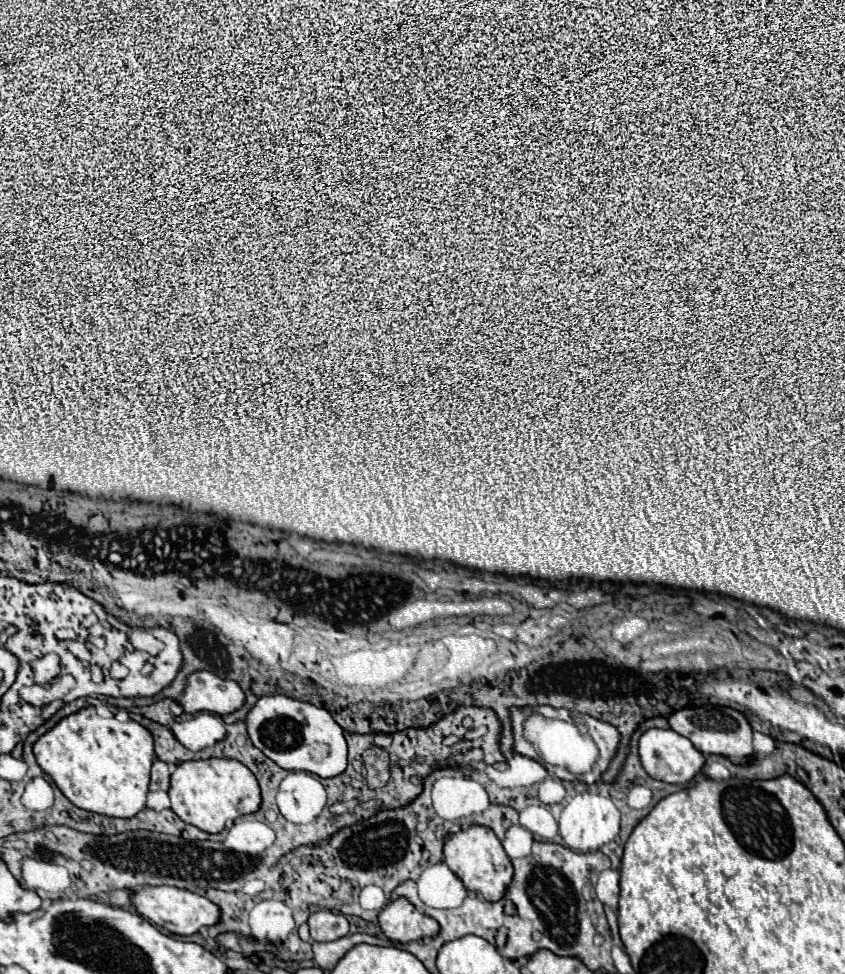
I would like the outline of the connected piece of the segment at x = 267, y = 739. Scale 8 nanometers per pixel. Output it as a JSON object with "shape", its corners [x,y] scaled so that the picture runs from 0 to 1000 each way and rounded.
{"shape":[[[336,713],[310,715],[293,731],[291,747],[298,764],[336,791],[360,791],[381,799],[393,799],[409,791],[407,749],[386,727]]]}

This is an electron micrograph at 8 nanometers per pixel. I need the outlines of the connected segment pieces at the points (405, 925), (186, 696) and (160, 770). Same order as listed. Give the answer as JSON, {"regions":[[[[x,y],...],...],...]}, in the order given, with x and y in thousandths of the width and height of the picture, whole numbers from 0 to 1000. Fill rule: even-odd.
{"regions":[[[[471,922],[459,926],[447,938],[450,955],[466,967],[488,967],[504,961],[514,961],[521,951],[514,943],[499,938],[485,924]]],[[[249,688],[227,690],[220,696],[220,704],[213,715],[213,725],[222,733],[244,729],[265,735],[282,729],[286,723],[289,723],[289,710],[282,704],[282,700],[260,696]]],[[[185,778],[180,784],[178,811],[199,811],[199,809],[201,809],[201,786]]]]}

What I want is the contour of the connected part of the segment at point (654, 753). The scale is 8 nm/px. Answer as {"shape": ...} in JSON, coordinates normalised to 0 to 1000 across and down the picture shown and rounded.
{"shape":[[[783,747],[764,749],[755,760],[755,774],[757,774],[757,782],[769,799],[781,801],[781,803],[793,803],[793,805],[812,805],[833,786],[833,774],[828,774],[814,758],[800,754],[793,747],[791,749],[783,749]]]}

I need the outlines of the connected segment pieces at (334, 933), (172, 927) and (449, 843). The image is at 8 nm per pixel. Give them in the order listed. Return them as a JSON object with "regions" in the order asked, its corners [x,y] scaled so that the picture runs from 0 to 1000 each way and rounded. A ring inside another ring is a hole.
{"regions":[[[[379,934],[372,936],[364,943],[364,951],[367,951],[367,961],[374,967],[391,967],[391,965],[400,965],[405,961],[412,959],[412,943],[402,936],[391,936],[391,934]]],[[[163,910],[161,914],[156,914],[154,924],[166,940],[211,961],[232,959],[239,951],[256,949],[256,945],[260,943],[260,934],[249,924],[208,910]]],[[[556,846],[544,854],[533,856],[525,867],[525,885],[540,895],[540,899],[544,899],[554,914],[561,914],[573,924],[592,924],[606,906],[606,885],[596,875],[594,864],[578,848]]]]}

